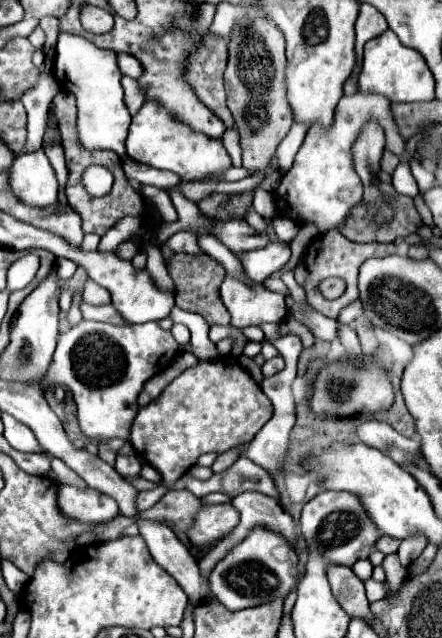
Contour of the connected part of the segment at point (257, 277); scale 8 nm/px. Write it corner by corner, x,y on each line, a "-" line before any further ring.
266,218
266,234
272,244
260,250
250,250
240,254
244,272
254,282
264,282
270,274
282,270
290,260
290,248
276,236
272,218

